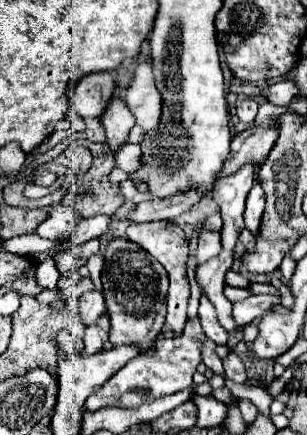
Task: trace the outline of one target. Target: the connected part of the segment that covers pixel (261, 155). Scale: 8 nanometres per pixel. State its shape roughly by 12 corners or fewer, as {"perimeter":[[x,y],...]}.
{"perimeter":[[250,125],[230,143],[216,181],[248,163],[260,165],[278,137]]}

